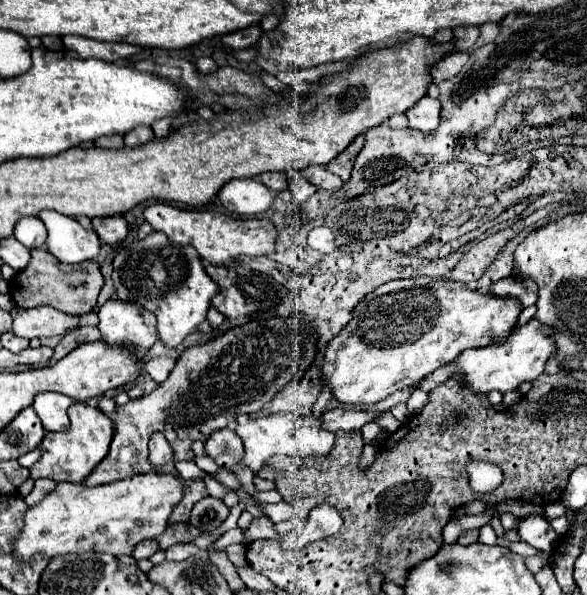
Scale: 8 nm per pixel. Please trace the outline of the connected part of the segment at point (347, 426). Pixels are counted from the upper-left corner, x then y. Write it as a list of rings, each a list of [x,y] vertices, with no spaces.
[[[335,408],[329,412],[321,414],[321,426],[333,434],[339,430],[359,430],[367,422],[373,422],[379,414],[375,412],[363,412],[363,410],[345,410],[345,408]]]

